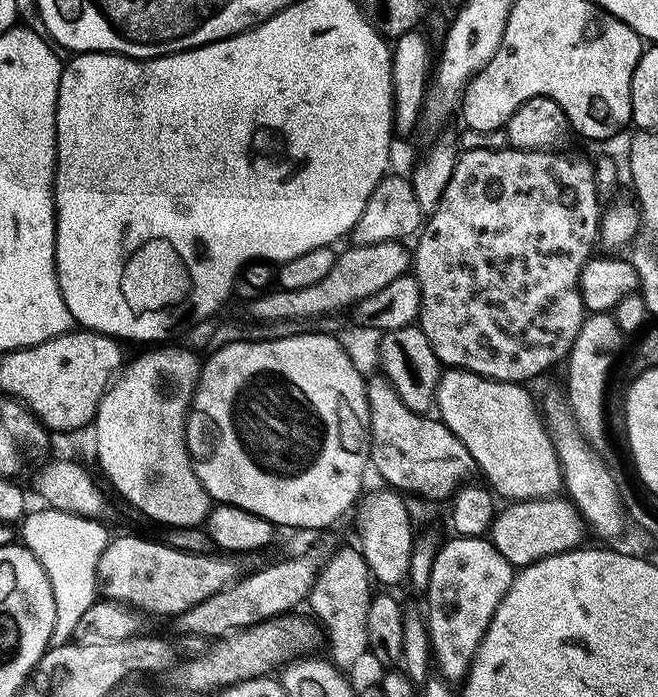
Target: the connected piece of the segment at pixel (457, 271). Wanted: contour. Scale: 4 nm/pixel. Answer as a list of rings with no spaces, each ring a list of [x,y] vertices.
[[[509,146],[498,150],[472,149],[469,152],[459,153],[454,174],[450,174],[450,182],[446,182],[446,194],[442,194],[438,206],[421,227],[418,239],[415,241],[416,252],[414,248],[414,275],[420,287],[418,327],[426,334],[441,365],[470,370],[482,378],[490,378],[498,382],[524,384],[535,376],[550,371],[559,360],[560,363],[567,361],[571,354],[574,342],[578,338],[578,330],[586,315],[579,289],[580,275],[586,262],[593,259],[592,247],[596,248],[598,244],[602,200],[596,193],[593,161],[587,160],[584,156],[575,156],[572,152],[560,151],[539,148],[526,150]]]

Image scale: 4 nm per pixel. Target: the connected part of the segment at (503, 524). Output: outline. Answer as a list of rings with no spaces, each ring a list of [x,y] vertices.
[[[568,498],[517,500],[501,507],[492,523],[490,539],[500,553],[511,562],[513,569],[527,568],[547,556],[573,552],[585,543],[586,523],[582,514]]]

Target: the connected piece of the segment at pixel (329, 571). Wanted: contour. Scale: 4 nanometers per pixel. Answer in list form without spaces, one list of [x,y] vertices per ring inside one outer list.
[[[352,548],[338,549],[327,563],[325,561],[319,567],[313,588],[306,599],[307,606],[312,607],[311,615],[318,621],[326,640],[328,636],[327,655],[341,670],[354,667],[368,652],[366,614],[370,614],[370,602],[373,597],[373,593],[368,592],[368,564],[362,552]]]

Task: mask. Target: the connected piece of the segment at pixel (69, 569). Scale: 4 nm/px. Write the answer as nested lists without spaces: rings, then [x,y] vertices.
[[[40,508],[34,512],[29,511],[23,517],[20,540],[38,558],[39,564],[50,578],[55,600],[55,622],[49,647],[54,648],[73,639],[76,623],[98,598],[98,562],[101,561],[102,550],[106,550],[110,532],[103,528],[101,521],[86,519],[72,512],[58,511],[57,508]]]

